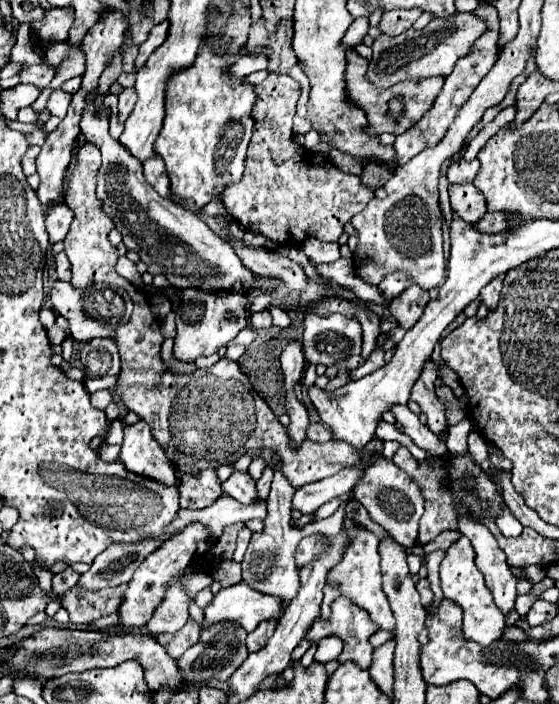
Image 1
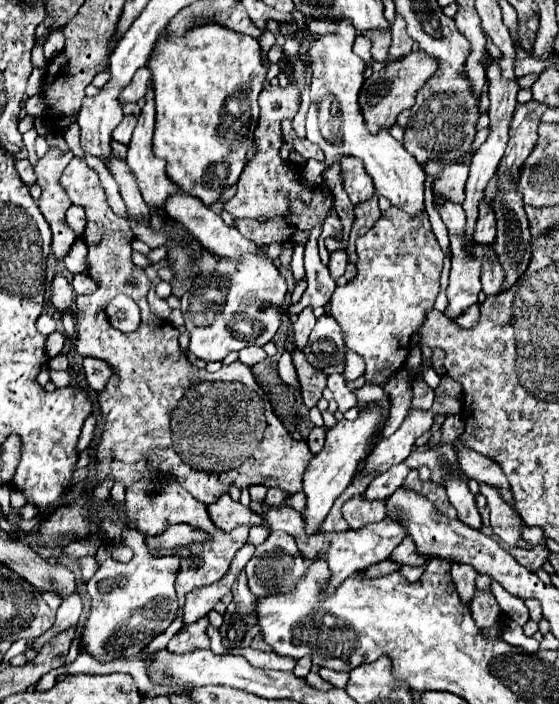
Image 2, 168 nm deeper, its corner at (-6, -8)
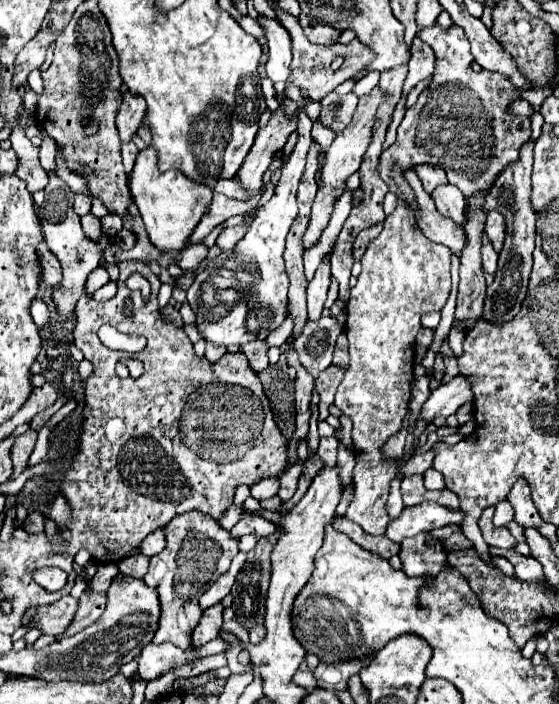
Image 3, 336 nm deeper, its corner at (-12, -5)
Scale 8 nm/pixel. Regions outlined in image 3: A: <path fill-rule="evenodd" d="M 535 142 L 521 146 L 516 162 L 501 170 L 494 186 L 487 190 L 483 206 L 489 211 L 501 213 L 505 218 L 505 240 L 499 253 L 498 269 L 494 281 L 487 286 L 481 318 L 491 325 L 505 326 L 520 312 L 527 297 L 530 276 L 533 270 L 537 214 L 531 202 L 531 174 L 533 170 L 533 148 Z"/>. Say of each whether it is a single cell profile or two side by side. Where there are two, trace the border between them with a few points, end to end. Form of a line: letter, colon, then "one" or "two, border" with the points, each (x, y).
A: one

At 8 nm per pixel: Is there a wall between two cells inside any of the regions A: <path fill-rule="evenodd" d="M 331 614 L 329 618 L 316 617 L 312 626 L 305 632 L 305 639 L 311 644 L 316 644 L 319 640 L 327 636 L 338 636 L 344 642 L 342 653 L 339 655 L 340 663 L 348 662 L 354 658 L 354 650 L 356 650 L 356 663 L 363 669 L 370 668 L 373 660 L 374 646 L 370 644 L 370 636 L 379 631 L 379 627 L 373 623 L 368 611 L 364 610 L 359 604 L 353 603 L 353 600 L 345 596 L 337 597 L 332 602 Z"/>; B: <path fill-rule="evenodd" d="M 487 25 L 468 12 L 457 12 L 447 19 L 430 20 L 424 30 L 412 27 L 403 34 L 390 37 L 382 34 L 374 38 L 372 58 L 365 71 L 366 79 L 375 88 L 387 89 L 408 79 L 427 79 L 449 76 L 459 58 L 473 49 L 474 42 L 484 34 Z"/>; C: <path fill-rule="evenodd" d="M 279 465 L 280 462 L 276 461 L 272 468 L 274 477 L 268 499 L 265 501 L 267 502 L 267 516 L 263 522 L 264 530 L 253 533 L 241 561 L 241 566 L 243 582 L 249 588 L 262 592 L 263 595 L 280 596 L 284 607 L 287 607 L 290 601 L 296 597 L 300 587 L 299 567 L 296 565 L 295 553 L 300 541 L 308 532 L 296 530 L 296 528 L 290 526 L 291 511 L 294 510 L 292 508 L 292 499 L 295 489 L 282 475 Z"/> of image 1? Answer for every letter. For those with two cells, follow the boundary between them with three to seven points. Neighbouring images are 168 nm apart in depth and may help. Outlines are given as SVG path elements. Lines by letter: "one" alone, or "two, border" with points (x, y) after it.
A: one
B: one
C: one

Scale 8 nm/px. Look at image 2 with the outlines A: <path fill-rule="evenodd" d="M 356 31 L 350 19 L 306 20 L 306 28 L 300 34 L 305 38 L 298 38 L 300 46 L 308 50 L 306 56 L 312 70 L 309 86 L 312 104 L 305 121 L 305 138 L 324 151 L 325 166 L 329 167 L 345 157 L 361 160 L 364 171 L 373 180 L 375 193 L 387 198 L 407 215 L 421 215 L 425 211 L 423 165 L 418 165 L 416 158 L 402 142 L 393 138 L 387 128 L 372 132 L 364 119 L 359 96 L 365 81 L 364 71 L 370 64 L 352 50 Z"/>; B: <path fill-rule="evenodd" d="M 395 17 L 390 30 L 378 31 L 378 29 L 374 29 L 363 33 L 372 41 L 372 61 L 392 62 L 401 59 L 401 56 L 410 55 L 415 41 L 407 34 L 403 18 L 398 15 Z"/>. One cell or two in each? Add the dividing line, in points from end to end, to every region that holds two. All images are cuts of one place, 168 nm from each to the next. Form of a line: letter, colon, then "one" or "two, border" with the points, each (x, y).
A: one
B: two, border (390, 30), (390, 45), (386, 55), (387, 61)

